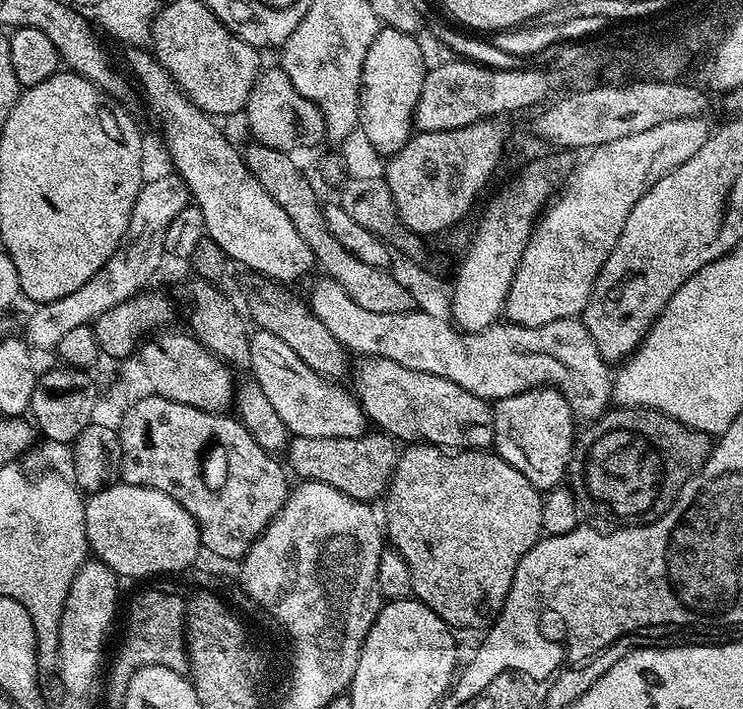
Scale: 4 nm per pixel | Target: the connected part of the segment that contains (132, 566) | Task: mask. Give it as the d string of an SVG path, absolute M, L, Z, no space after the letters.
M117 482L100 492L91 493L84 501L84 508L86 538L91 555L102 561L117 577L156 576L159 572L179 574L184 568L195 565L200 548L202 552L200 527L195 518L162 490Z

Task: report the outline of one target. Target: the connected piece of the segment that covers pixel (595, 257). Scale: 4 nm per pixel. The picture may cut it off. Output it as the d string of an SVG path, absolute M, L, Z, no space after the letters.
M700 116L674 118L674 122L662 122L662 126L642 130L642 134L591 149L584 165L567 177L562 191L532 229L520 265L511 273L509 294L502 300L505 317L523 327L579 317L622 226L626 226L626 218L630 218L630 210L638 206L638 198L670 170L682 166L686 158L694 158L706 146L709 135L710 127Z

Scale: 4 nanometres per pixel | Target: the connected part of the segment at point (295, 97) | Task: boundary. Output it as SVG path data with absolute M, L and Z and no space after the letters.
M279 66L265 67L256 77L248 95L247 116L248 128L259 143L289 154L295 153L295 148L312 148L319 140L325 139L324 115L318 106L314 106L314 102L302 98L302 94L294 90L290 78Z

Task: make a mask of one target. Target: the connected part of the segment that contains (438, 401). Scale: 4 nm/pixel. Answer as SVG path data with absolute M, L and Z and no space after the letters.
M367 356L356 363L352 370L353 393L367 419L382 432L400 442L435 444L445 450L488 450L493 447L494 418L489 401L470 394L469 390L446 378L407 369L388 358Z

